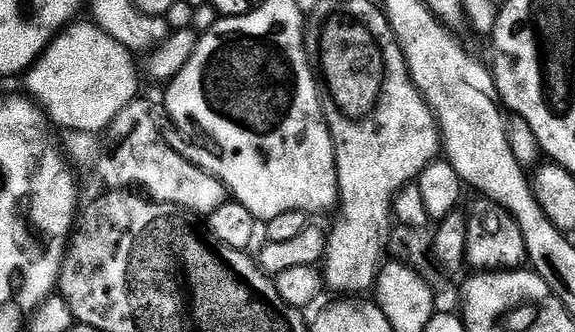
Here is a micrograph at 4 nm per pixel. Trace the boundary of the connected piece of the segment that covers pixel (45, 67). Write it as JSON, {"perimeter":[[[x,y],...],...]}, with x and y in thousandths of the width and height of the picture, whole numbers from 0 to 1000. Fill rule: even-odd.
{"perimeter":[[[123,69],[89,123],[80,157],[52,199],[42,241],[52,265],[50,289],[77,331],[96,380],[125,392],[136,407],[170,407],[202,358],[216,322],[223,322],[242,289],[240,220],[233,211],[228,151],[195,117],[160,69]]]}

